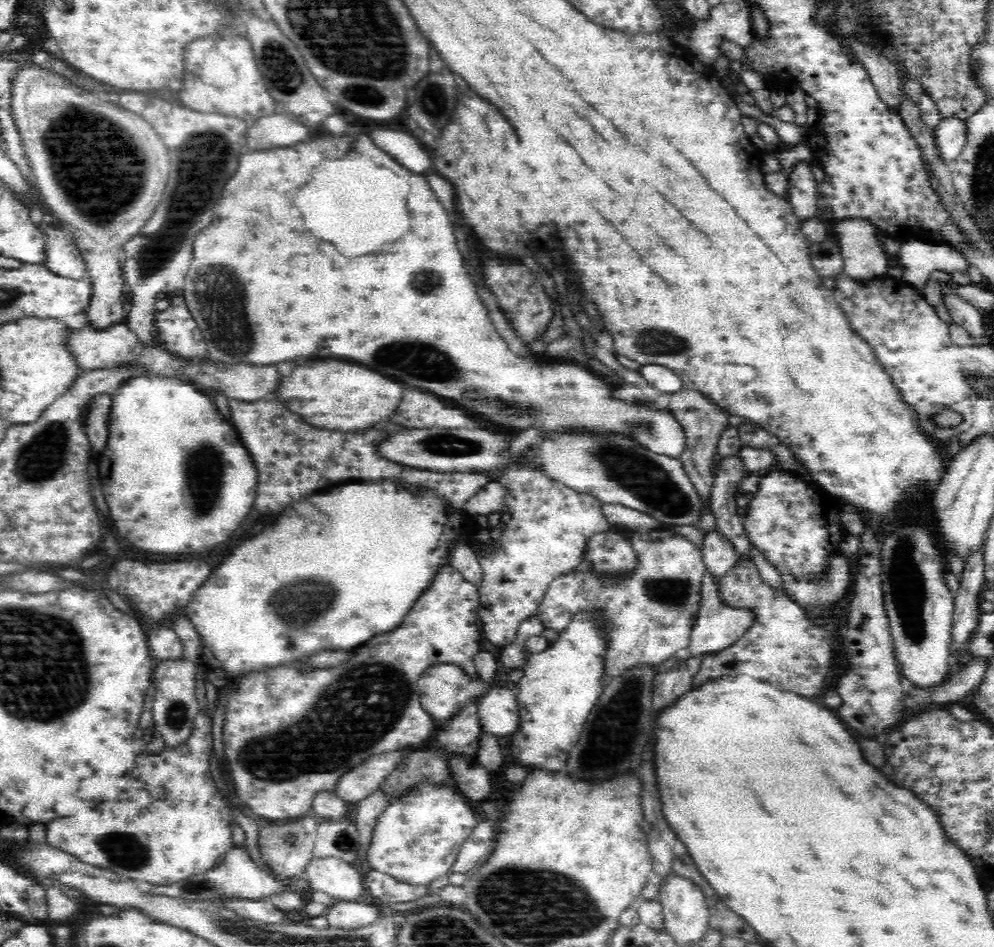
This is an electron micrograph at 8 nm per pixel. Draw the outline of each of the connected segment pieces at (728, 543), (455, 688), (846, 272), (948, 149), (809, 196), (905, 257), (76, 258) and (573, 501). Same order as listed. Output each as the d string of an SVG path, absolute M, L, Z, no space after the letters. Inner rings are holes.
M718 530L705 533L701 551L706 568L710 569L716 578L721 577L740 560L738 547L726 533Z
M442 663L428 667L416 686L420 688L418 695L422 706L436 719L450 719L470 698L474 698L474 695L483 696L486 693L481 680L472 678L456 663Z
M844 220L836 228L836 245L843 256L843 275L858 284L870 284L885 277L887 253L875 238L875 230L863 220Z
M958 115L943 116L936 126L936 144L944 160L951 163L958 153L966 146L968 125L967 119Z
M798 164L794 172L790 174L790 187L786 190L784 197L789 202L796 220L800 223L817 220L819 216L816 207L815 175L810 164Z
M918 238L901 244L896 255L902 270L901 281L920 292L934 272L946 272L946 277L956 272L977 275L974 261L945 244Z
M50 229L45 235L46 266L65 277L86 277L85 260L72 234L66 229Z
M515 460L510 462L509 466L502 467L501 470L502 473L498 474L493 482L500 489L504 489L501 504L508 510L510 518L518 522L506 523L503 536L497 542L496 553L479 556L484 574L478 583L480 591L478 623L482 624L486 640L492 646L497 646L498 650L516 644L519 624L536 616L538 605L544 600L551 582L576 570L582 562L584 539L589 534L611 527L601 511L603 502L596 495L575 490L555 480L552 475L544 471L540 463L526 464Z

